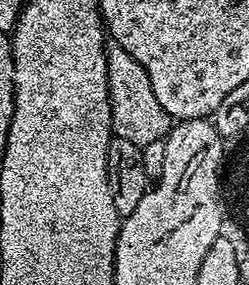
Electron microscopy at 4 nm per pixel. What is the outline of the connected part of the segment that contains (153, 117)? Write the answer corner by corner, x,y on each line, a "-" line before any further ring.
114,43
107,45
108,53
108,97
112,107
112,134
118,138
126,138
126,142
134,142
145,148
150,142
164,140
174,127
171,116
162,110
158,97
154,94
154,86
150,86
150,74
142,70
122,46

